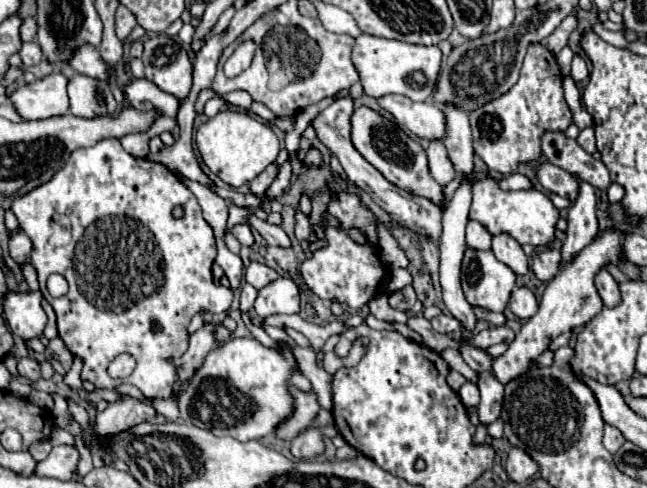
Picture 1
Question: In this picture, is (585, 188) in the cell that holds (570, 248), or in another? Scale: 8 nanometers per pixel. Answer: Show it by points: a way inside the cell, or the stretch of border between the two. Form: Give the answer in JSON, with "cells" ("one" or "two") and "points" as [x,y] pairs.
{"cells":"one","points":[[569,245]]}

